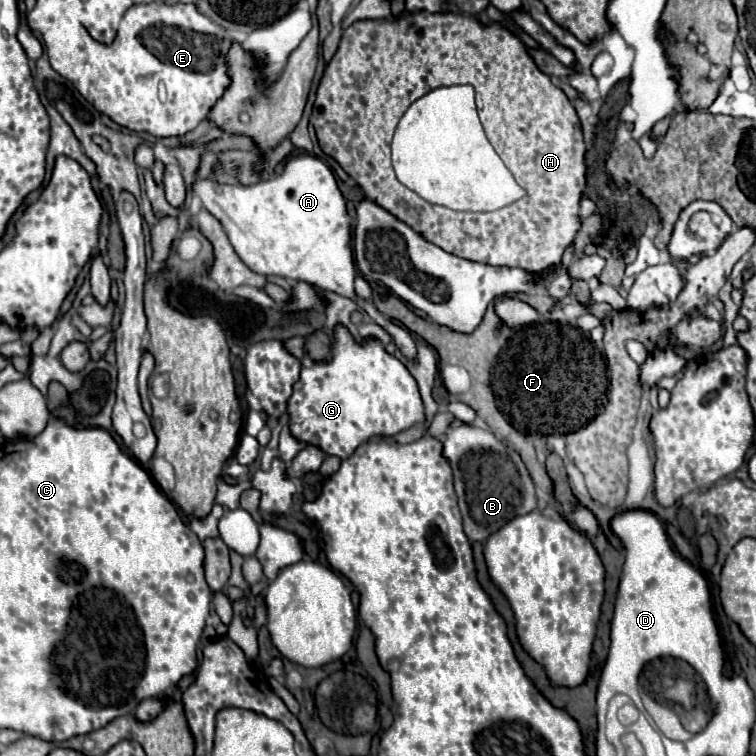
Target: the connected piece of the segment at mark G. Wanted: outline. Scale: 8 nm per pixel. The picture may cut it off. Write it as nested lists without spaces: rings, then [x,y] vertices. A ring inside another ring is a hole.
[[[343,326],[335,330],[333,358],[301,370],[287,410],[291,416],[291,434],[297,440],[319,446],[325,454],[339,456],[341,460],[349,458],[359,444],[375,436],[391,438],[425,422],[417,382],[407,368],[387,354],[381,342],[369,340],[367,344],[359,344]]]

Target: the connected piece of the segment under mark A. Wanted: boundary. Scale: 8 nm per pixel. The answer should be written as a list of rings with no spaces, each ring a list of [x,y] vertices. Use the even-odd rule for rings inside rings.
[[[297,154],[293,156],[283,174],[275,176],[271,180],[263,180],[253,186],[229,186],[229,184],[217,184],[213,180],[201,180],[197,178],[191,184],[191,190],[195,196],[201,198],[203,206],[223,224],[235,252],[239,258],[253,270],[265,276],[283,276],[291,280],[305,280],[313,286],[319,286],[321,290],[335,292],[341,296],[347,296],[359,304],[363,312],[371,316],[375,324],[379,324],[395,342],[395,346],[403,352],[403,356],[413,358],[415,356],[415,340],[409,330],[393,324],[389,318],[385,318],[371,302],[357,298],[353,280],[355,280],[355,264],[353,264],[353,250],[351,250],[351,224],[345,208],[345,198],[341,196],[333,172],[313,154]]]

